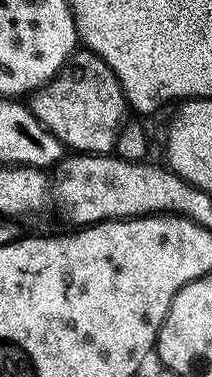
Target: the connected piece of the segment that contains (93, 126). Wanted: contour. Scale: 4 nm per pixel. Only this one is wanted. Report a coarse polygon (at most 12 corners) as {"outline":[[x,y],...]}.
{"outline":[[96,54],[81,90],[41,88],[34,116],[73,152],[109,154],[121,83]]}

